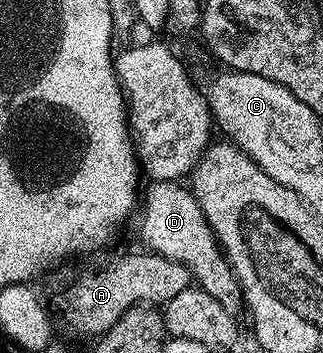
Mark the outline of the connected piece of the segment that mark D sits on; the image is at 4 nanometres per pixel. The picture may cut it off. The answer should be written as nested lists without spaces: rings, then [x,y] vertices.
[[[179,181],[152,182],[150,186],[142,196],[138,212],[139,235],[147,242],[146,250],[183,263],[191,271],[192,280],[209,297],[214,297],[231,315],[238,316],[245,307],[243,290],[194,195]]]

